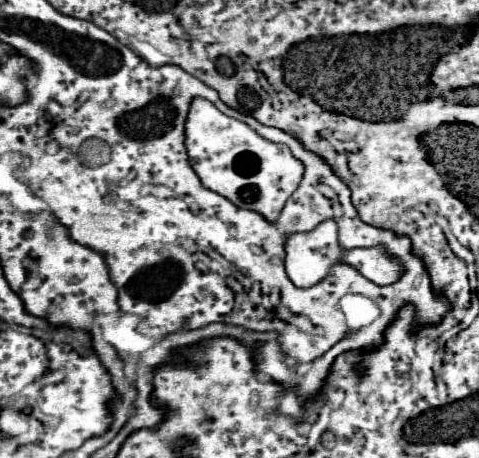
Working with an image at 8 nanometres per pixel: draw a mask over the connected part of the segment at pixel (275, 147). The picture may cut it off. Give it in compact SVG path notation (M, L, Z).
M195 98L189 108L185 136L189 160L203 186L219 192L241 208L263 214L271 222L277 220L285 196L291 196L291 192L297 190L305 174L303 162L291 154L289 146L261 138L245 122L225 116L203 98Z

